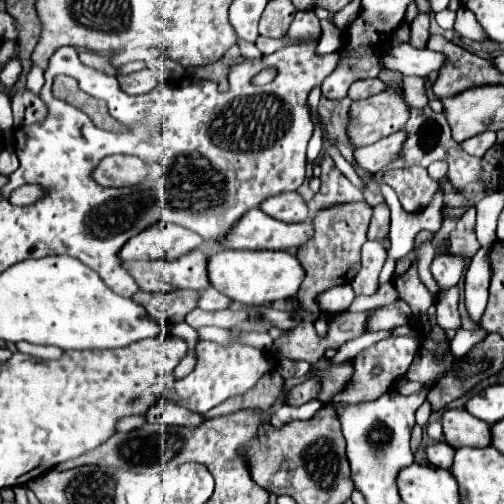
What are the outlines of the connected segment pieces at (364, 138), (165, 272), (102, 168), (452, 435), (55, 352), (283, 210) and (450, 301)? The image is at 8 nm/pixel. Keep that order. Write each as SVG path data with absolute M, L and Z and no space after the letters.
M381 67L379 71L379 77L381 81L385 83L385 91L383 93L377 93L369 99L359 99L359 101L353 101L351 105L351 125L349 125L349 137L351 141L355 143L355 147L365 147L365 145L371 145L395 131L401 131L411 115L411 109L409 105L405 103L403 95L401 95L401 81L403 81L403 75L397 73L397 71L385 71L385 67Z
M191 251L175 261L129 261L123 263L135 277L141 291L175 291L175 289L209 289L209 257L203 251Z
M111 155L105 157L93 171L93 181L103 187L131 187L149 175L149 165L139 157Z
M465 409L447 411L441 419L445 441L451 447L489 447L491 445L491 425L473 417Z
M21 341L17 343L17 349L21 353L27 353L31 357L37 357L37 359L59 359L63 355L61 349L57 347L45 347L45 345L33 345L33 343L27 343L27 341Z
M297 191L281 193L271 199L265 199L261 203L261 211L273 219L279 219L285 223L303 223L309 217L307 203L303 201L303 197Z
M451 287L439 293L437 299L437 323L443 329L453 329L459 331L461 329L461 317L459 317L459 287Z

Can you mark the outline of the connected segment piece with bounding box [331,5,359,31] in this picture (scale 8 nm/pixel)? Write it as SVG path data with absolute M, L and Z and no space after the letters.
M347 5L343 11L335 13L335 15L331 17L331 21L333 21L341 31L343 31L343 29L347 29L347 27L349 27L351 19L353 19L353 17L357 17L357 13L359 13L359 5Z

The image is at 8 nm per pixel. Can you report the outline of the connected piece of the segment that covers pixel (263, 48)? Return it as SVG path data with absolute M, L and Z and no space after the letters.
M259 37L259 39L255 41L255 45L257 45L257 49L259 49L261 53L273 53L273 51L281 49L283 43L285 43L283 39L269 39L269 37Z

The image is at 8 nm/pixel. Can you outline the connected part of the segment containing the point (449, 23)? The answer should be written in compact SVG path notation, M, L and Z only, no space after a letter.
M445 9L445 11L437 13L435 19L437 19L439 27L443 27L443 29L453 29L453 25L455 25L455 13L451 9Z

